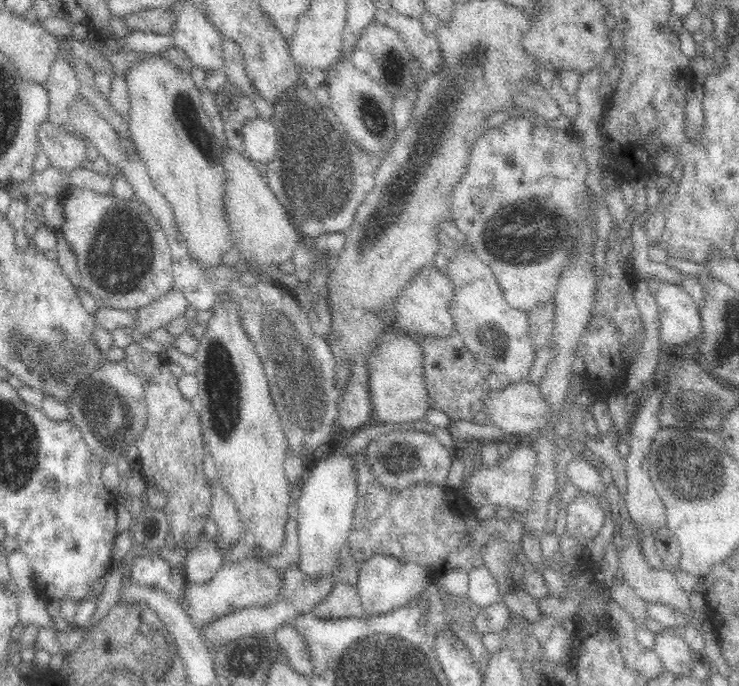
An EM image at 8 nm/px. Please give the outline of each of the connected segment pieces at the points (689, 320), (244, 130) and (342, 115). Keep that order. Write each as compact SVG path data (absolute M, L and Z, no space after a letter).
M663 282L655 301L664 351L684 349L686 341L698 339L702 332L699 308L682 285Z
M257 114L241 128L243 153L254 163L268 162L276 152L276 137L271 120Z
M340 58L327 67L322 85L329 94L329 110L336 115L342 130L348 132L360 149L368 153L383 153L394 142L394 127L391 113L393 97L384 85L359 71L350 58Z

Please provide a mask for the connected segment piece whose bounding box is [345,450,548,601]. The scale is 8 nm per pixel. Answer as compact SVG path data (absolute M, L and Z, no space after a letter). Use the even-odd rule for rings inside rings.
M366 450L354 456L358 476L358 502L345 550L354 562L364 563L378 554L385 554L402 564L413 564L425 570L429 576L450 574L459 568L466 574L485 566L484 553L494 538L501 538L507 546L511 560L505 578L505 589L511 595L523 590L537 601L548 596L547 578L530 563L522 552L523 527L514 518L500 519L489 516L479 519L469 499L461 491L420 482L407 488L390 489L372 471L366 459ZM513 560L523 570L522 583L516 582L512 571Z

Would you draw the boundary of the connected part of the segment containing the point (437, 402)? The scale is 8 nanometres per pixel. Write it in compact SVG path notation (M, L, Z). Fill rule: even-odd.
M456 332L448 338L424 337L419 339L419 344L422 348L421 367L429 408L444 411L452 421L463 418L468 422L476 422L476 414L483 410L483 398L490 388L487 381L491 372L489 367L475 359Z

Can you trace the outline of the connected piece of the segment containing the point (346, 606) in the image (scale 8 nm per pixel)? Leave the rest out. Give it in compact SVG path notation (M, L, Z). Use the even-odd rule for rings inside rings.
M338 578L334 592L319 602L312 613L315 617L326 620L361 618L362 607L357 589Z

